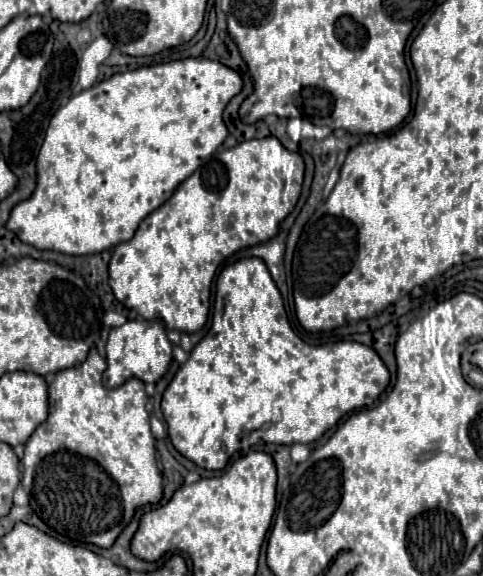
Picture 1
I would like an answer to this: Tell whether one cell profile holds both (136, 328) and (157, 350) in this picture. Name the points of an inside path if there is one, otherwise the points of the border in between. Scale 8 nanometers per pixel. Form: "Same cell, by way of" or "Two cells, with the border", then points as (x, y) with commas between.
Same cell, by way of (149, 349)

